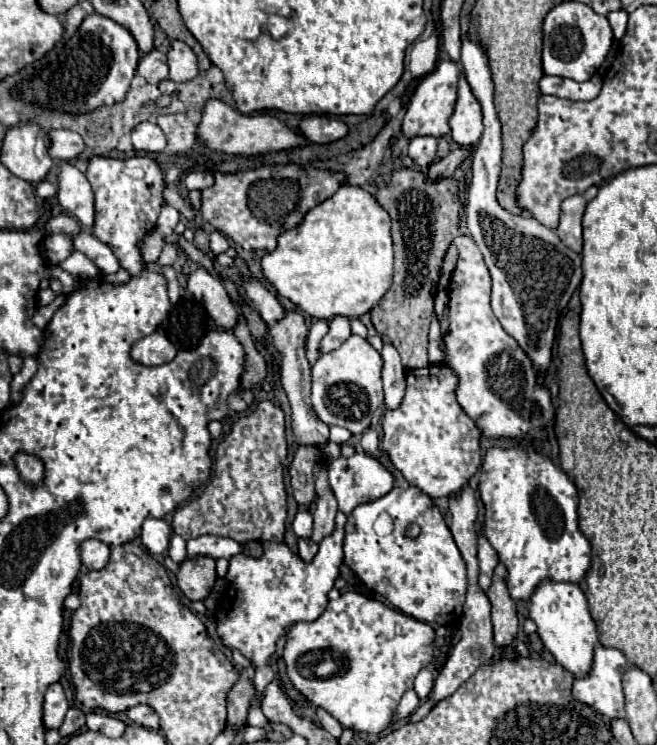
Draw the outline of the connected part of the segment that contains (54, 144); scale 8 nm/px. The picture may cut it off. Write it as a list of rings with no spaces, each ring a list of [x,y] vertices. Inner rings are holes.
[[[49,130],[47,136],[51,140],[49,156],[53,160],[69,162],[69,160],[77,158],[85,150],[83,138],[77,132],[71,132],[71,130]]]

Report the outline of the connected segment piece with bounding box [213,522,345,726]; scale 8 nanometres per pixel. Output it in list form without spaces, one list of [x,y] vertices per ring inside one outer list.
[[[343,522],[343,526],[337,526],[337,530],[321,542],[319,552],[315,554],[315,558],[311,562],[303,562],[298,555],[294,555],[287,548],[285,542],[263,542],[263,556],[261,558],[237,554],[229,560],[227,580],[231,584],[231,592],[235,592],[235,594],[231,596],[229,608],[225,612],[219,612],[219,616],[213,618],[213,622],[215,622],[215,630],[217,630],[217,636],[221,638],[221,642],[227,648],[239,650],[245,658],[249,658],[257,666],[255,668],[255,672],[259,672],[259,674],[255,674],[257,696],[251,700],[251,710],[249,710],[249,718],[247,718],[249,726],[265,726],[267,724],[267,718],[263,716],[263,712],[259,708],[259,698],[261,698],[265,686],[275,678],[275,672],[271,668],[267,668],[267,660],[275,652],[277,640],[293,624],[317,620],[327,606],[327,592],[333,588],[333,582],[339,576],[339,566],[343,562],[343,534],[345,534],[345,522]]]

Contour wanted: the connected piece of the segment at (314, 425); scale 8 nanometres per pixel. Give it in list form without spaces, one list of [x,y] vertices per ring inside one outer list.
[[[285,310],[283,318],[279,322],[275,322],[275,326],[271,328],[273,344],[281,352],[281,358],[283,358],[283,362],[281,362],[281,384],[283,384],[287,398],[289,398],[295,438],[297,438],[299,444],[305,444],[305,446],[325,446],[329,442],[329,426],[321,424],[321,420],[317,420],[317,414],[313,412],[313,406],[311,406],[311,366],[305,358],[307,332],[309,332],[307,320],[297,310]]]

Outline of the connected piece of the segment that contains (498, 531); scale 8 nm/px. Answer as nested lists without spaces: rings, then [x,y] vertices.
[[[513,446],[513,448],[507,448],[507,450],[501,450],[501,448],[489,448],[485,458],[483,458],[483,466],[481,466],[481,472],[479,472],[479,498],[481,502],[485,504],[485,536],[487,540],[491,542],[491,546],[495,548],[495,552],[499,554],[499,562],[503,562],[507,566],[507,588],[509,588],[509,594],[513,600],[529,600],[531,594],[535,592],[535,588],[543,582],[543,580],[551,580],[551,582],[573,582],[573,584],[581,584],[583,578],[587,576],[589,568],[591,568],[591,548],[589,548],[589,542],[585,540],[585,536],[581,536],[581,530],[577,526],[577,488],[575,484],[569,480],[569,476],[557,468],[551,460],[547,460],[543,454],[537,454],[533,446]]]

